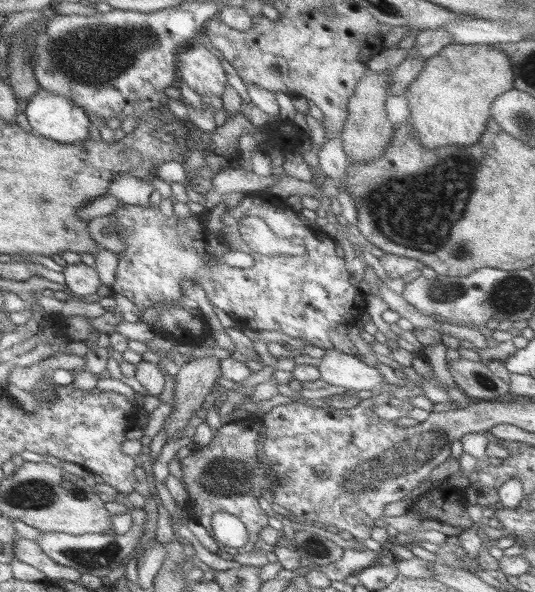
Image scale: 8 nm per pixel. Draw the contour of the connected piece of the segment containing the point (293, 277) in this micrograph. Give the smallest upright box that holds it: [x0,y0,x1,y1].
[109,193,365,356]

